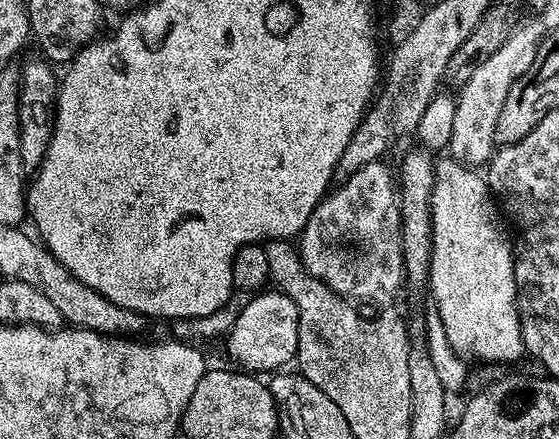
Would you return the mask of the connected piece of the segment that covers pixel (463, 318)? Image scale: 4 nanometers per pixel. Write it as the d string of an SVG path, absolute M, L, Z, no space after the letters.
M465 169L458 191L438 189L433 192L433 244L427 291L433 294L433 303L437 306L436 318L441 319L446 339L458 357L465 361L478 359L481 363L513 363L520 355L526 354L521 332L521 314L517 312L513 245L510 232L501 228L499 207L489 189L486 176L477 171L480 170Z

